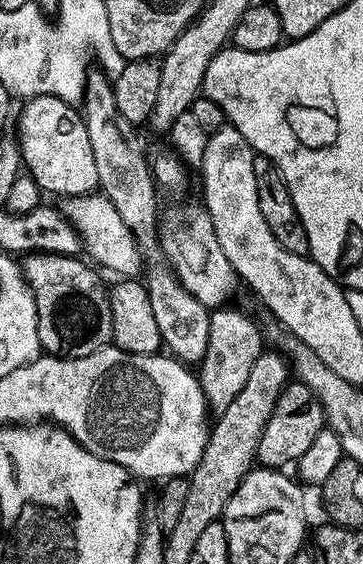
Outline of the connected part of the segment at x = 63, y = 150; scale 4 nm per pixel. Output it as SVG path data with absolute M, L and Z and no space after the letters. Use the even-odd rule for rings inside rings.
M37 96L36 98L28 98L22 103L22 106L23 111L21 111L20 114L18 111L17 114L17 122L19 118L19 130L21 133L23 133L23 135L19 133L17 138L19 150L22 154L22 165L25 167L26 173L31 176L36 184L38 184L39 189L41 189L43 192L46 192L48 195L49 193L59 194L58 196L62 196L63 198L76 198L82 194L96 193L96 191L100 189L97 176L97 167L96 161L93 158L93 150L90 147L89 132L87 131L86 124L84 122L84 115L80 113L80 111L76 109L74 105L72 105L72 103L61 100L57 96Z

